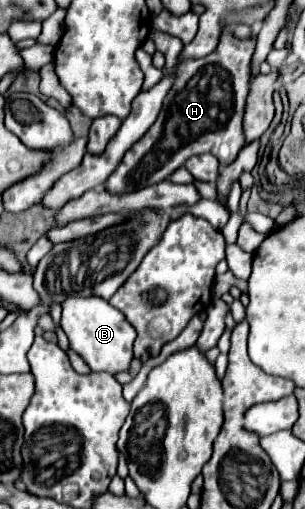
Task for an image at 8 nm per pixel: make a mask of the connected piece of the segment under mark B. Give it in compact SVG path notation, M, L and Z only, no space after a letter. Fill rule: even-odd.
M97 296L67 298L67 302L63 302L61 328L69 338L69 346L87 362L93 372L109 372L113 376L119 372L129 372L137 332L127 322L127 318L107 300Z

